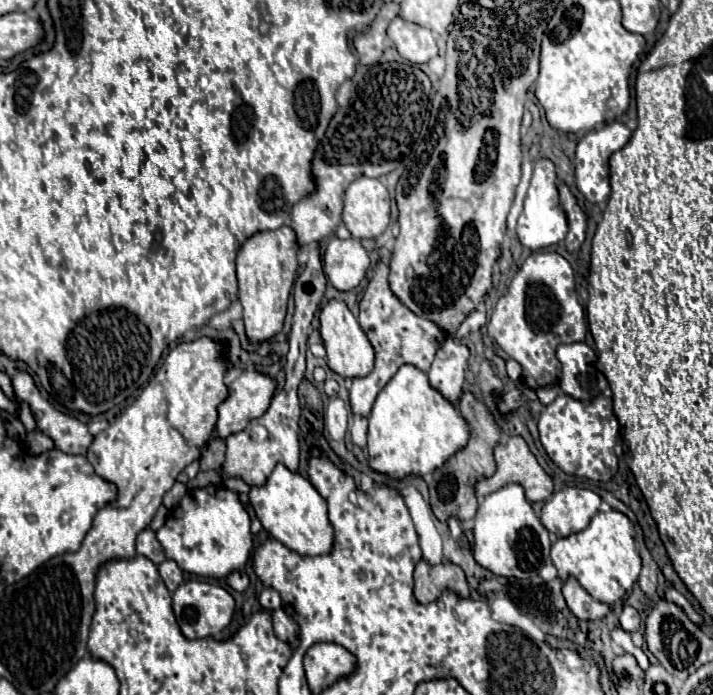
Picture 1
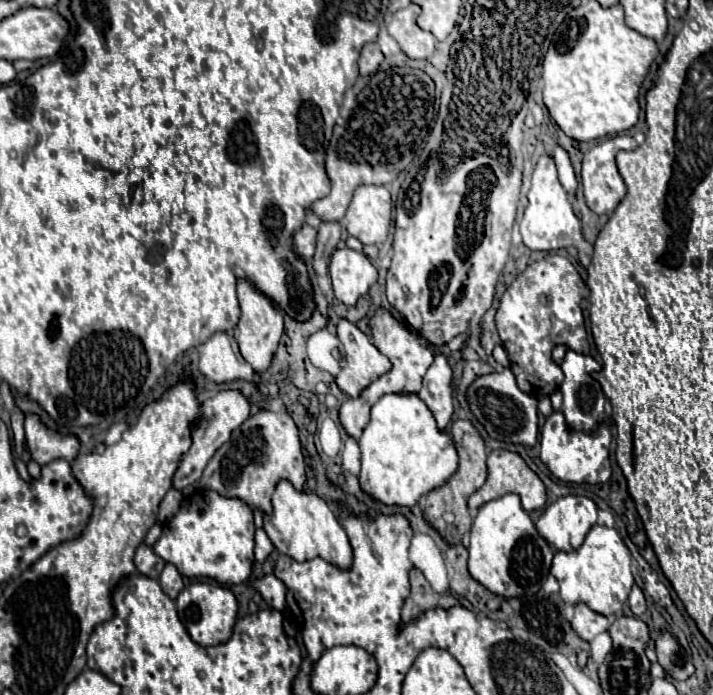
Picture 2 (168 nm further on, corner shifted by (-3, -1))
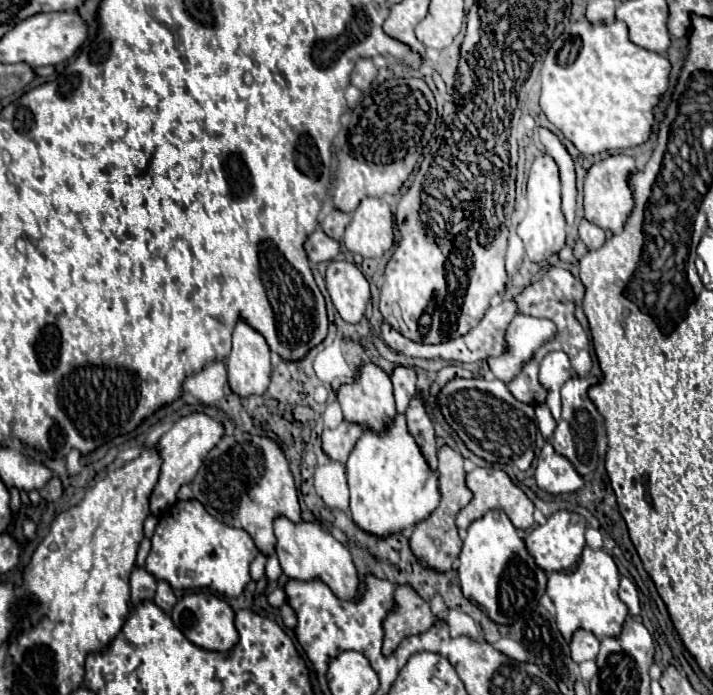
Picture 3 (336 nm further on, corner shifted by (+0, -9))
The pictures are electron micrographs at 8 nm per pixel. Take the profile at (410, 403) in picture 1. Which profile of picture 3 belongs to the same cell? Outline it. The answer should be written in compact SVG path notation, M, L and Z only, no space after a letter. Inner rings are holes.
M397 415L395 421L381 433L365 429L345 463L345 471L351 519L361 531L379 539L387 539L389 535L415 527L439 505L437 473L427 469L419 447L407 433L403 415Z

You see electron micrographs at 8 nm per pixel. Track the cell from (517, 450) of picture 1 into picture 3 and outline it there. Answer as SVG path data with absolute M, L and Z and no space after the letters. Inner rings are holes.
M464 458L464 470L466 473L465 483L469 487L469 491L473 493L473 499L469 501L469 505L465 505L459 515L457 515L457 529L467 529L475 519L483 517L489 509L501 509L509 521L515 525L515 529L529 529L533 527L533 503L529 501L529 497L511 483L511 479L507 477L507 473L503 473L497 466L478 467L474 463Z

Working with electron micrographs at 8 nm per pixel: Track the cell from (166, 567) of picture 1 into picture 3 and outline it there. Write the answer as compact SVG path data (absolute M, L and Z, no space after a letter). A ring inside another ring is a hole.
M159 581L159 585L157 585L157 593L155 593L153 603L169 615L169 613L171 613L171 609L173 609L173 605L175 605L175 601L177 601L177 599L175 599L175 595L173 595L171 587L169 587L165 581Z

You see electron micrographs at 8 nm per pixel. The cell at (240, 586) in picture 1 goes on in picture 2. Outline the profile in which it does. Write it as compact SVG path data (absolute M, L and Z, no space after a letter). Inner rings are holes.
M269 574L261 579L250 581L250 587L257 589L264 601L272 608L283 611L286 608L285 585L274 574Z

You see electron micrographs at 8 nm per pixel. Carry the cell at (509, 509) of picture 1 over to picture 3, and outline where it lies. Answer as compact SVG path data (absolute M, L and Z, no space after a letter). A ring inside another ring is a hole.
M499 509L487 511L481 519L469 525L457 573L463 595L471 603L475 601L477 607L499 625L513 625L527 613L533 613L547 585L547 573L535 565L523 539L519 539L517 529Z

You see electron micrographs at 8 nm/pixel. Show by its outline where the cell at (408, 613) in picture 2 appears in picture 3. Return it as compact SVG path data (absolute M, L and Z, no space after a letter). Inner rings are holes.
M399 585L393 593L395 609L383 621L383 655L391 655L403 637L419 635L435 623L435 615L425 599L421 599L409 585Z

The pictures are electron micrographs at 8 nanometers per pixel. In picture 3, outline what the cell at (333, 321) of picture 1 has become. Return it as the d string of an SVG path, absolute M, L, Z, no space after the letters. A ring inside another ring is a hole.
M363 363L363 369L359 369L359 377L353 383L341 385L341 389L337 393L337 401L343 409L345 421L367 427L371 431L383 431L387 425L393 423L393 419L397 415L391 379L383 373L381 367L377 367L373 363Z

